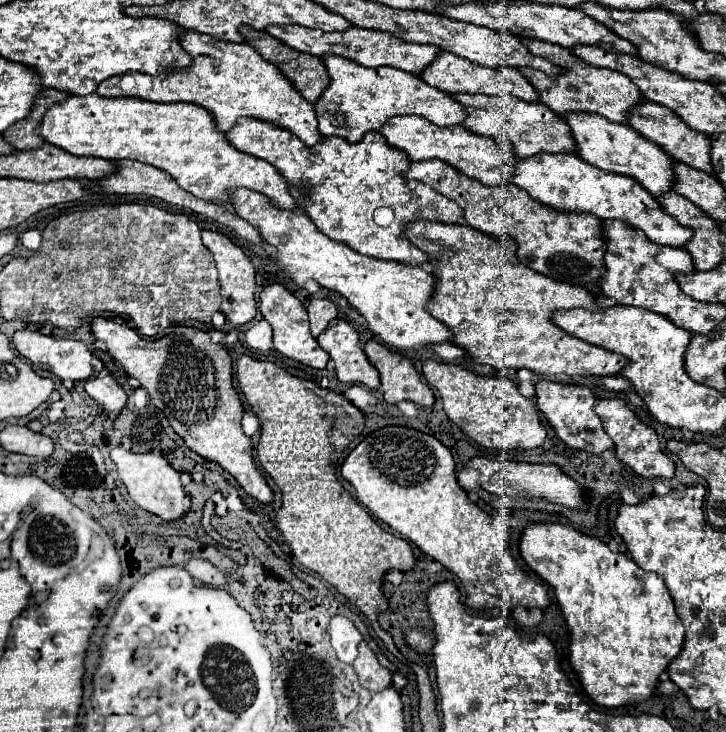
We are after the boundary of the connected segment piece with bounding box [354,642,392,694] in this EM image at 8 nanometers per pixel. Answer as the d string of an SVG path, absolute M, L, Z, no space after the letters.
M362 642L360 648L358 648L358 658L354 662L354 672L360 680L360 684L366 690L370 690L372 694L380 692L380 690L384 690L392 684L392 672L386 670L378 662L376 654L370 650L370 646L366 642Z

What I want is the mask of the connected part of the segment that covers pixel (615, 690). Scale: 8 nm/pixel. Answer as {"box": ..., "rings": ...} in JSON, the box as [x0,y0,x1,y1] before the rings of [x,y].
{"box":[520,524,684,708],"rings":[[[564,524],[528,526],[520,540],[520,552],[526,564],[554,588],[556,600],[572,632],[570,664],[576,670],[586,694],[598,706],[606,708],[646,702],[652,696],[660,674],[680,654],[684,642],[684,626],[676,616],[674,602],[664,580],[652,572],[644,572],[630,560],[630,556],[612,552],[598,538],[586,536]]]}

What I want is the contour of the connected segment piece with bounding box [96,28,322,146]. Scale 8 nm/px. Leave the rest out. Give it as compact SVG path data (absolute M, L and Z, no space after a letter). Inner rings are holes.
M180 28L178 40L182 48L188 50L188 54L192 56L192 66L160 76L132 74L136 78L136 86L128 92L120 88L120 76L114 76L104 80L96 88L96 94L106 98L134 96L152 102L192 102L206 108L212 114L220 132L228 132L238 118L250 116L286 128L288 132L292 130L292 134L296 134L306 146L314 146L322 140L322 134L318 132L314 106L306 102L300 96L300 92L296 92L292 82L288 82L288 78L284 78L274 64L262 60L262 56L258 56L254 48L250 48L244 42L220 42L208 34L192 32L186 28Z

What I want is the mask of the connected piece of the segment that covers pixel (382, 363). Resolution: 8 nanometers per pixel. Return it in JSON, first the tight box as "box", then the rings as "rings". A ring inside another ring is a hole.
{"box":[364,340,434,406],"rings":[[[368,340],[364,352],[370,364],[380,372],[380,392],[388,404],[398,404],[402,400],[416,402],[418,406],[434,404],[432,390],[422,382],[414,364],[404,354],[394,352],[376,340]]]}

